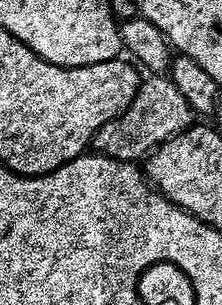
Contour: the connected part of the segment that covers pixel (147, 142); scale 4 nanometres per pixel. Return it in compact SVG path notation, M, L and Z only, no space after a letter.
M149 75L140 82L138 93L134 95L126 113L118 115L111 122L110 126L115 131L106 132L100 138L101 146L96 147L95 151L96 154L110 159L135 163L149 155L165 140L171 139L177 133L183 132L185 128L192 126L194 121L194 111L175 83L165 75Z

